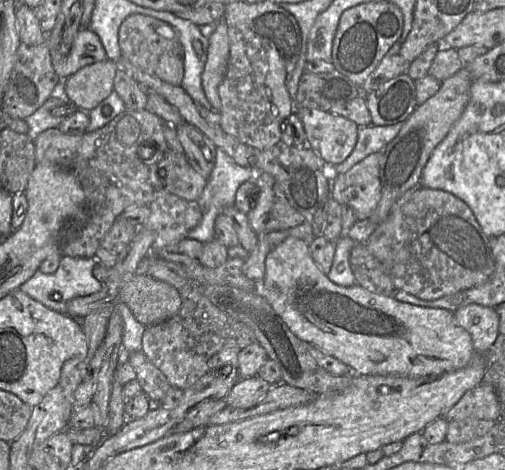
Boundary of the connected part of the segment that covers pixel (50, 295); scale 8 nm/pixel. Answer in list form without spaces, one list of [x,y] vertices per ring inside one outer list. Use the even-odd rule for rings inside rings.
[[[63,255],[55,272],[45,274],[38,269],[19,289],[50,309],[68,315],[67,302],[69,300],[91,295],[101,289],[102,282],[98,281],[92,274],[96,263],[95,258],[76,258]]]

